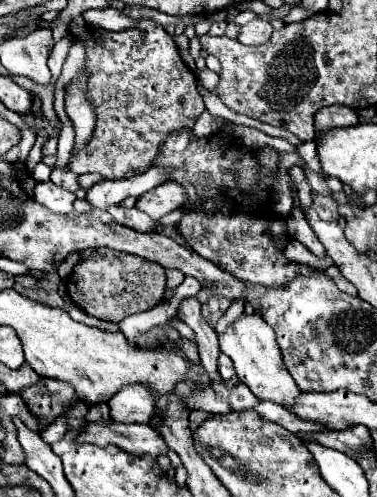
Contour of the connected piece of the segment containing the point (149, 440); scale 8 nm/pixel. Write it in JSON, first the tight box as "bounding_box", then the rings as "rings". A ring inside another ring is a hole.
{"bounding_box":[84,423,168,459],"rings":[[[86,423],[84,425],[84,439],[92,439],[96,445],[116,445],[132,455],[150,455],[158,459],[160,455],[168,453],[168,445],[164,443],[162,435],[152,425],[140,423]]]}

